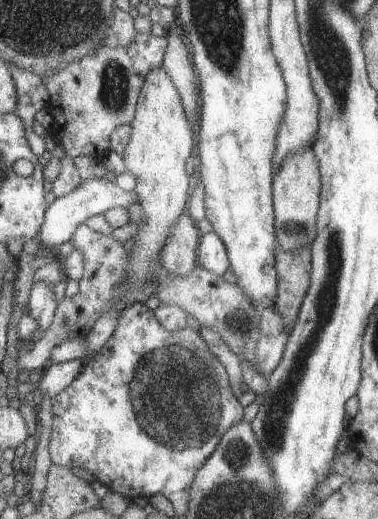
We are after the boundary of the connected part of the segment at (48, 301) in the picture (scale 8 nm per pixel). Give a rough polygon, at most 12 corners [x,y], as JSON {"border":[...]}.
{"border":[[31,284],[26,307],[46,330],[57,307],[52,285]]}

